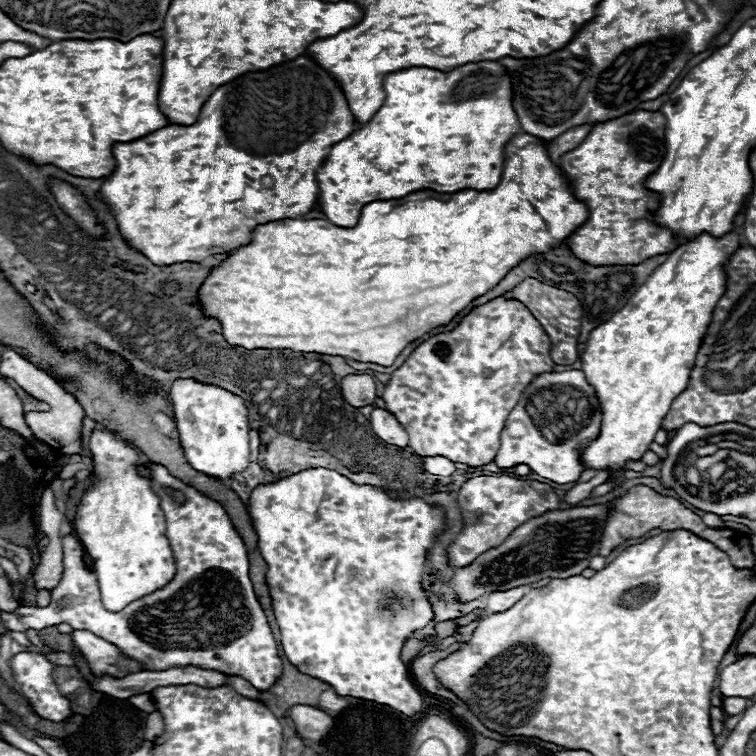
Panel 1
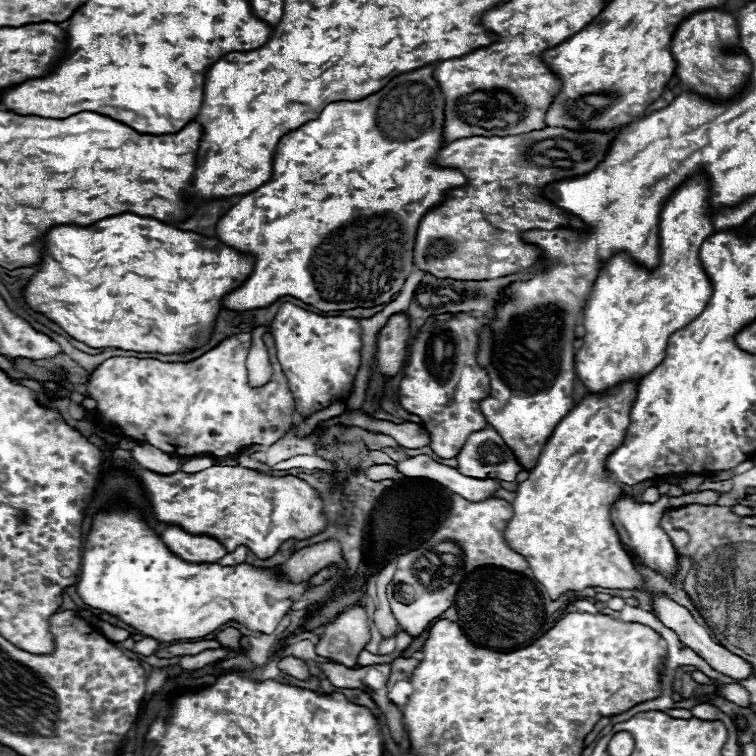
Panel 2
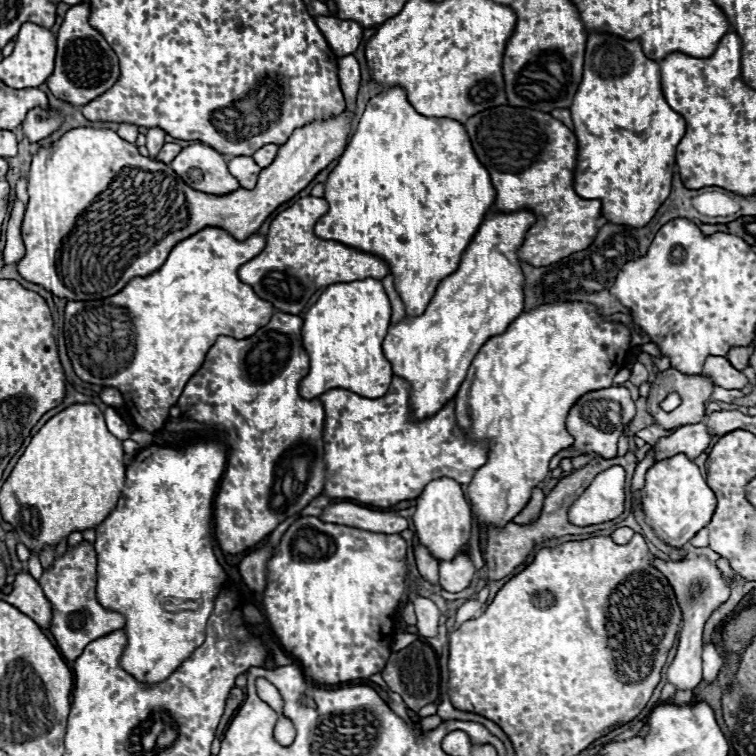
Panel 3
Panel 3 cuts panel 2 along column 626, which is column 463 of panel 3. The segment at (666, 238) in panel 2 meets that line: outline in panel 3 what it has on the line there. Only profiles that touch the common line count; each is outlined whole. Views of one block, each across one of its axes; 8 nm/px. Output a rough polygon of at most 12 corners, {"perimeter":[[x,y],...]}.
{"perimeter":[[488,214],[458,270],[382,346],[414,418],[524,312],[536,216]]}

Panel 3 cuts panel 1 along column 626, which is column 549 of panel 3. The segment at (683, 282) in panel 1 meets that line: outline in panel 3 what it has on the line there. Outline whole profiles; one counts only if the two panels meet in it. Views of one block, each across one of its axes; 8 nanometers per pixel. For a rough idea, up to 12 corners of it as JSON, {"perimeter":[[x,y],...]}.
{"perimeter":[[594,304],[522,312],[472,360],[458,424],[466,486],[502,528],[610,388],[630,328]]}

